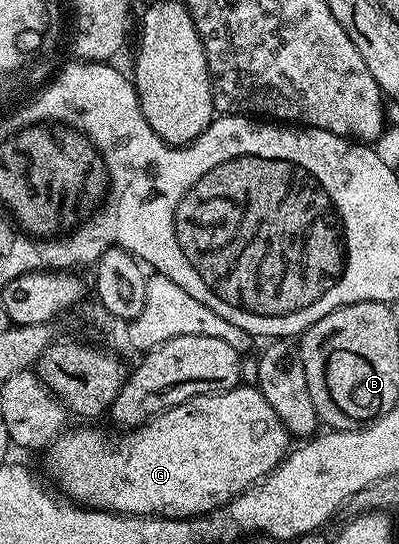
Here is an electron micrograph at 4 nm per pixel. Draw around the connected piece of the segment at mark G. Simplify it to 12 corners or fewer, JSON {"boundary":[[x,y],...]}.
{"boundary":[[256,385],[53,439],[82,507],[208,516],[284,461]]}

